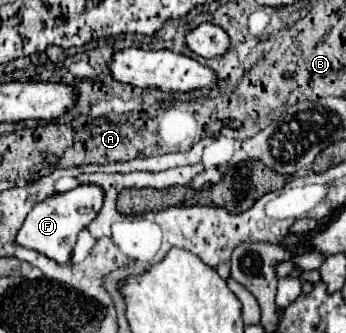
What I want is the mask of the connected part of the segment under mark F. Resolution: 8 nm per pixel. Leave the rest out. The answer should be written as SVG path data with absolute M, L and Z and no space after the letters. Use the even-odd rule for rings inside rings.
M81 184L65 194L49 196L43 202L35 204L35 208L27 214L17 234L17 244L55 260L59 266L65 266L75 248L77 234L85 226L89 226L91 220L95 220L95 216L101 210L101 204L103 204L103 190L99 186L89 186L89 184Z

